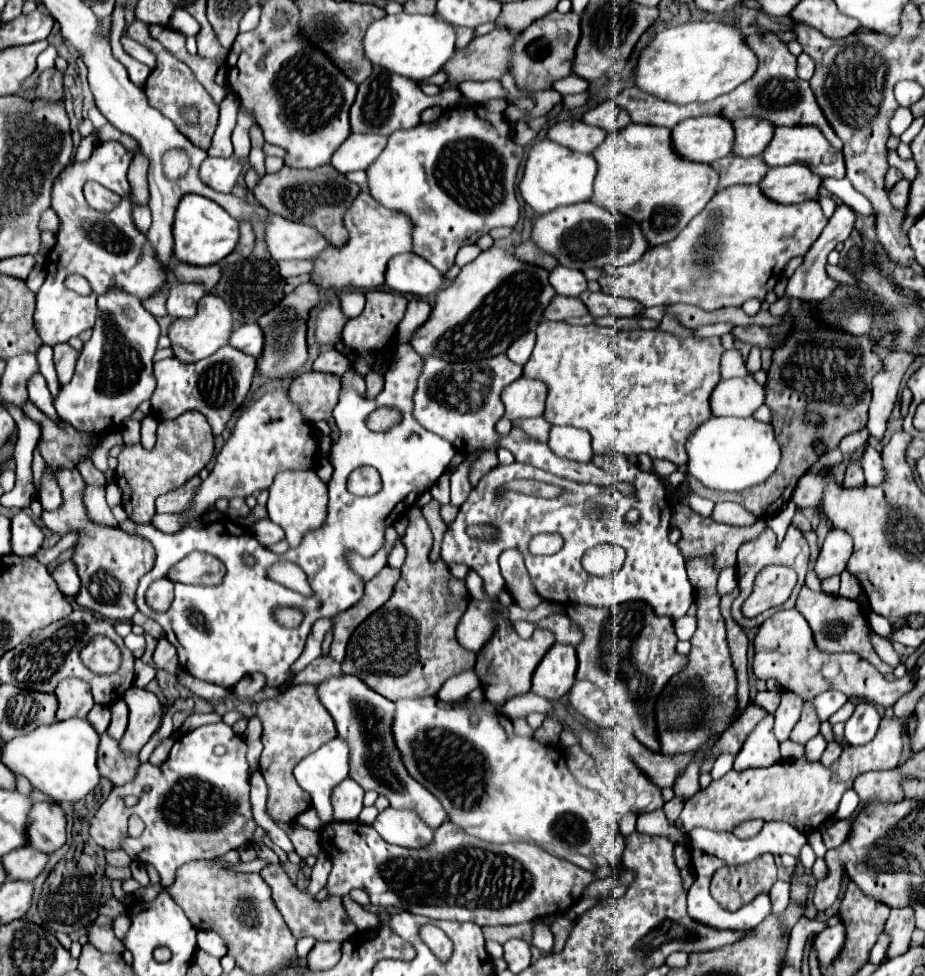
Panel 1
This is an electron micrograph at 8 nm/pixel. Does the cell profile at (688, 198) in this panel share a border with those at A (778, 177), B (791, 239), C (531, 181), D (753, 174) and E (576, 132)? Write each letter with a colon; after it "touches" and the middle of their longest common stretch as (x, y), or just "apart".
A: apart
B: touches (687, 223)
C: touches (595, 175)
D: touches (718, 173)
E: touches (601, 143)

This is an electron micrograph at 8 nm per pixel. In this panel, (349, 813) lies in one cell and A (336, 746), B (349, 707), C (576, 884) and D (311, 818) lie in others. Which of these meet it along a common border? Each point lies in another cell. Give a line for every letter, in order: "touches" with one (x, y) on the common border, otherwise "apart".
A: touches (331, 795)
B: touches (357, 782)
C: touches (345, 821)
D: apart

